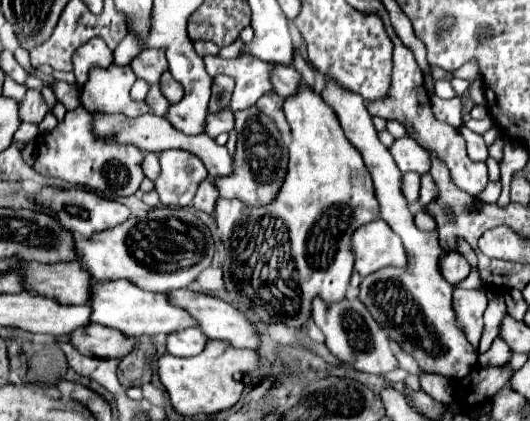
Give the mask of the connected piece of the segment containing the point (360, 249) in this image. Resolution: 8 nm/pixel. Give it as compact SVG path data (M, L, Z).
M370 223L358 227L352 235L354 269L366 277L380 267L406 263L406 253L398 235L370 235Z

